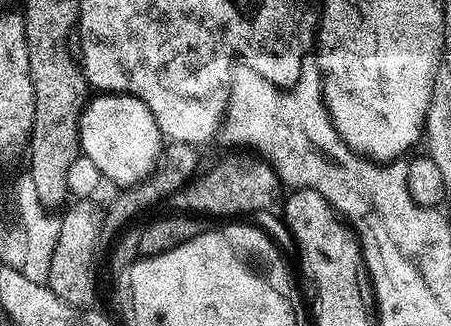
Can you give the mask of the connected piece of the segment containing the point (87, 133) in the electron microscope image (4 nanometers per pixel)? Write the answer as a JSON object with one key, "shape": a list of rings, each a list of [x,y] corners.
{"shape":[[[101,93],[94,101],[86,100],[78,129],[81,153],[95,163],[106,182],[114,181],[117,187],[137,185],[149,176],[163,148],[155,115],[151,115],[147,103],[127,93]]]}

